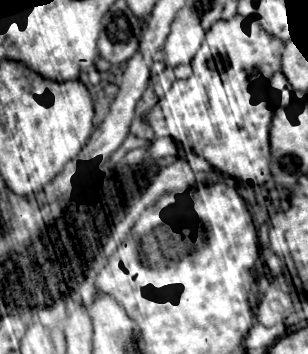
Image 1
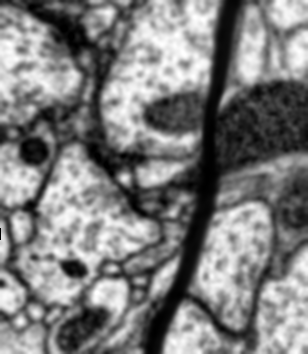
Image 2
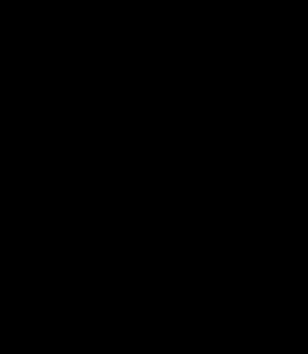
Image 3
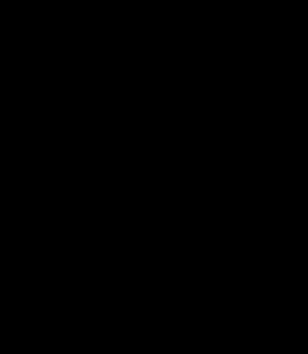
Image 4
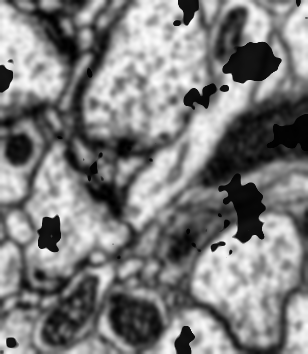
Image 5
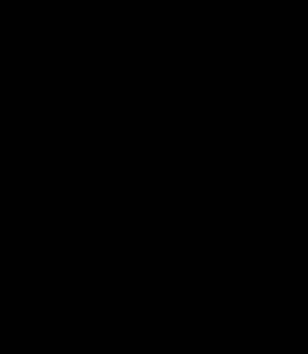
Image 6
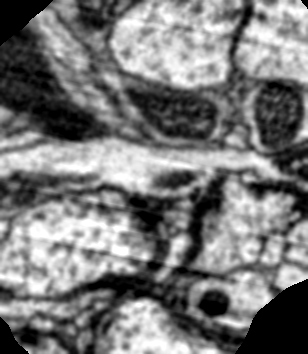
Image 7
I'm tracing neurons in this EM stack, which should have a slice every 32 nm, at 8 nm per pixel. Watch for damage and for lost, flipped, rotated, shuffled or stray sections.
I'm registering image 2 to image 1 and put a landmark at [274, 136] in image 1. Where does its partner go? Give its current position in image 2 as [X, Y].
[39, 182]

